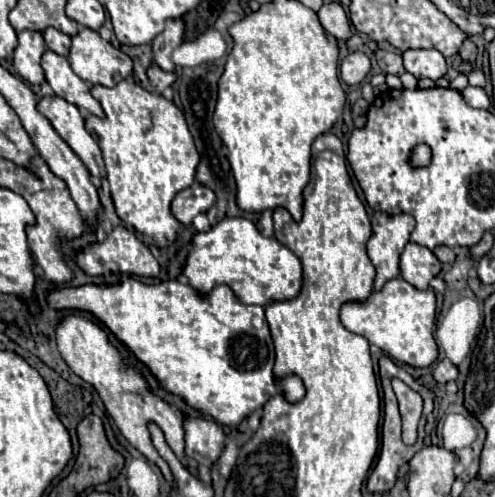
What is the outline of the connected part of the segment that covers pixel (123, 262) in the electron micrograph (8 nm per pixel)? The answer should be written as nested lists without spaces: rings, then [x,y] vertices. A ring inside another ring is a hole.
[[[116,227],[110,235],[106,235],[104,241],[96,241],[94,247],[90,247],[86,253],[78,255],[78,265],[88,273],[88,275],[110,275],[110,273],[120,273],[128,277],[158,277],[160,265],[150,253],[150,249],[136,239],[134,233],[130,233],[126,227]]]

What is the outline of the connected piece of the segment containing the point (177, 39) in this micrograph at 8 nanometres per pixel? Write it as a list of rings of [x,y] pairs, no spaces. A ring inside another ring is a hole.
[[[182,19],[168,21],[164,31],[160,35],[156,35],[156,39],[152,43],[152,51],[154,51],[152,63],[156,67],[160,67],[162,71],[174,71],[176,69],[176,65],[172,63],[172,51],[182,43],[182,35],[184,35]]]

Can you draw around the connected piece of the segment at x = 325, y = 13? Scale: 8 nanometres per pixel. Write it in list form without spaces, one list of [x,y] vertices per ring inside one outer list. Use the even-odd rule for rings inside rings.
[[[336,1],[324,3],[322,9],[318,11],[318,17],[320,17],[320,25],[324,27],[324,31],[330,33],[332,37],[336,37],[336,41],[348,41],[352,37],[348,17],[346,17],[344,9],[340,7],[340,3],[336,3]]]

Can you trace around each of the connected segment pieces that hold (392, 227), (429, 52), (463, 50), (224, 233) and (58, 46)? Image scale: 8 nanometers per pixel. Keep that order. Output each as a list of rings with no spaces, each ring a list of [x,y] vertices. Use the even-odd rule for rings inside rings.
[[[374,213],[372,237],[368,239],[368,257],[376,269],[374,289],[380,291],[386,281],[400,275],[400,253],[414,229],[414,217],[406,213]]]
[[[408,49],[402,53],[404,69],[412,73],[416,79],[430,77],[438,81],[446,75],[446,59],[436,49]]]
[[[466,39],[459,50],[459,54],[463,61],[473,64],[477,57],[477,47],[471,42],[470,39]]]
[[[224,219],[216,227],[206,233],[198,233],[192,241],[194,249],[186,259],[184,275],[188,277],[190,285],[200,293],[210,293],[218,285],[230,285],[242,303],[250,305],[270,305],[274,301],[290,301],[296,299],[302,289],[302,265],[300,259],[274,237],[262,237],[260,231],[248,219]]]
[[[48,27],[48,29],[44,31],[44,39],[46,39],[46,45],[48,45],[50,51],[54,51],[54,53],[58,53],[58,55],[62,55],[62,57],[68,55],[70,45],[72,45],[72,41],[70,41],[68,35],[60,33],[58,29]]]

